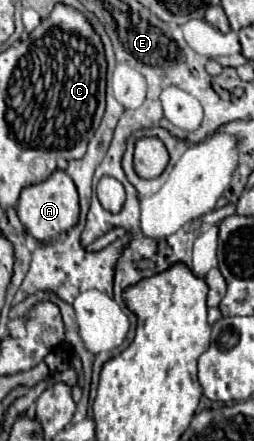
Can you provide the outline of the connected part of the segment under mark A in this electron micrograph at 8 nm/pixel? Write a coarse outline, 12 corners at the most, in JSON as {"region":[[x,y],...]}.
{"region":[[66,170],[26,186],[18,198],[24,230],[54,240],[78,220]]}

